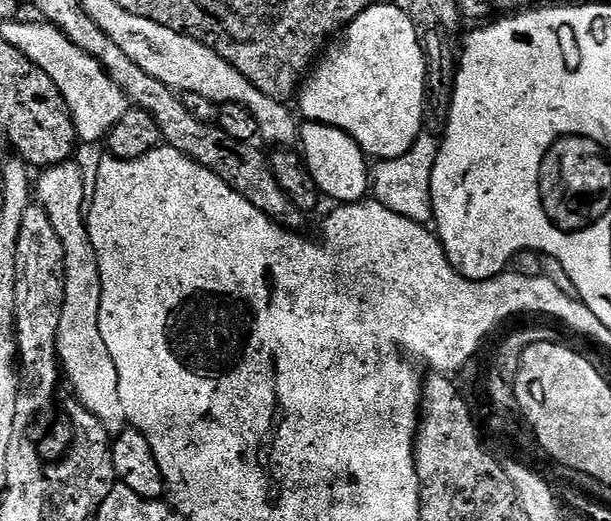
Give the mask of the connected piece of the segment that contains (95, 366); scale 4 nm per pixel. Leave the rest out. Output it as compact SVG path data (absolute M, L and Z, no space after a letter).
M77 161L61 162L55 166L45 167L36 178L36 198L48 212L60 242L64 244L66 260L66 283L64 284L64 308L60 312L60 328L58 329L58 360L61 373L74 388L76 401L111 435L118 435L127 429L124 403L120 401L120 376L116 372L116 364L112 360L112 352L108 352L108 344L104 344L104 336L100 336L100 296L102 295L102 277L100 264L96 256L96 248L92 248L90 229L86 226L88 217L88 178L77 166Z

